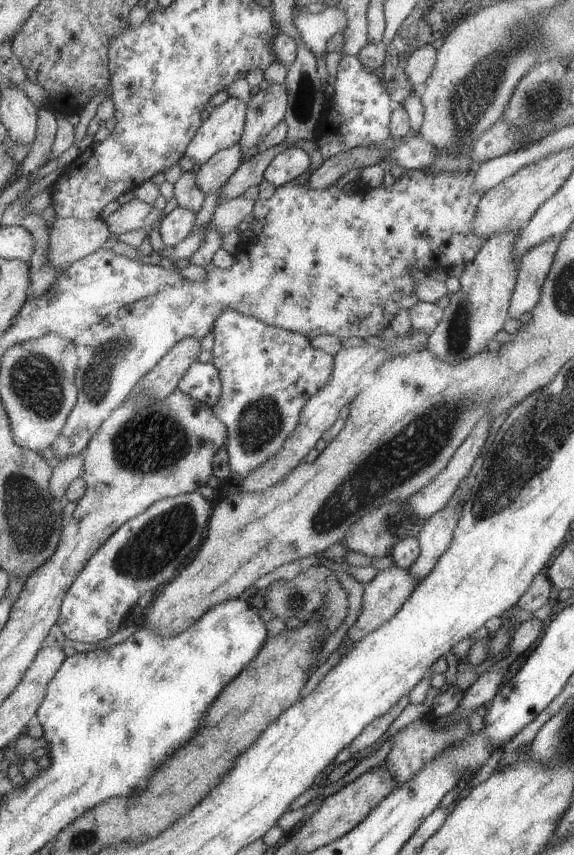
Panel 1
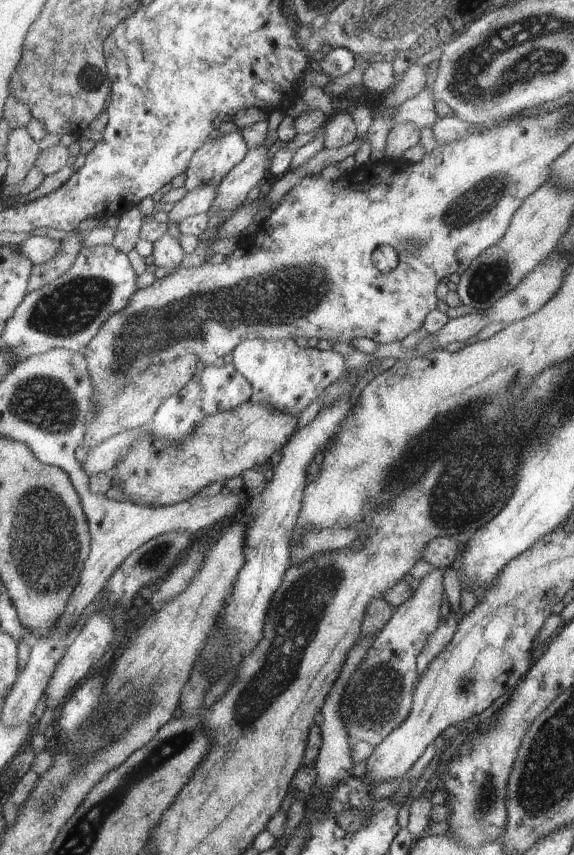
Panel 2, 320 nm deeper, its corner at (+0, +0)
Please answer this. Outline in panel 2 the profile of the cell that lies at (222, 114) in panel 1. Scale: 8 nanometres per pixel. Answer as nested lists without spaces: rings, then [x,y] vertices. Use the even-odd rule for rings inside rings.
[[[239,131],[213,137],[208,145],[195,152],[194,160],[187,168],[184,185],[187,192],[203,185],[217,187],[243,162],[248,151],[246,141]]]

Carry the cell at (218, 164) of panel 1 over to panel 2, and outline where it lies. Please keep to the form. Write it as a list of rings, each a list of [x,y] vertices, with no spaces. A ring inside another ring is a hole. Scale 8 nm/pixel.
[[[203,185],[194,191],[187,192],[167,214],[168,220],[178,225],[189,216],[208,213],[210,206],[212,206],[215,192],[216,187],[212,185]]]

